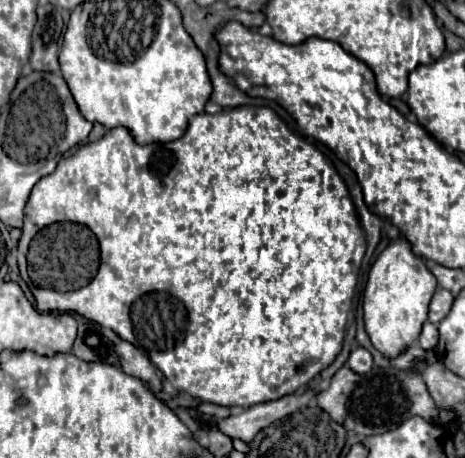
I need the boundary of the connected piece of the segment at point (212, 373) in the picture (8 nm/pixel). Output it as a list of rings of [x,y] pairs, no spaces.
[[[242,106],[228,108],[218,114],[196,114],[190,120],[186,134],[170,144],[138,144],[124,126],[108,130],[100,140],[84,144],[76,154],[62,158],[52,174],[34,184],[32,196],[24,210],[22,238],[18,240],[20,276],[34,294],[36,308],[40,312],[76,312],[92,322],[98,322],[100,326],[114,330],[122,340],[140,346],[150,356],[158,356],[150,360],[162,370],[164,378],[178,392],[184,390],[202,402],[244,408],[278,400],[296,392],[300,386],[308,384],[316,374],[320,374],[324,366],[334,362],[342,348],[346,318],[352,306],[365,252],[364,230],[360,228],[354,202],[332,162],[316,146],[290,132],[280,116],[266,106]]]

